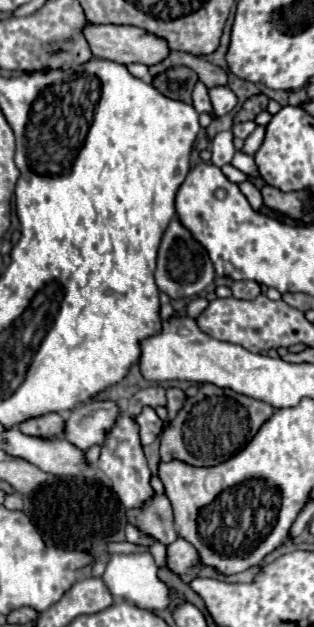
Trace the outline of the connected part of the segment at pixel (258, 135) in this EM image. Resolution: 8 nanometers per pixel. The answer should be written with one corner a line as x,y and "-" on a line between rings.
256,126
256,130
254,130
246,140
244,140
244,146
242,146
240,152
254,156
254,152
260,148
262,140
264,140
264,128
262,128
262,126

